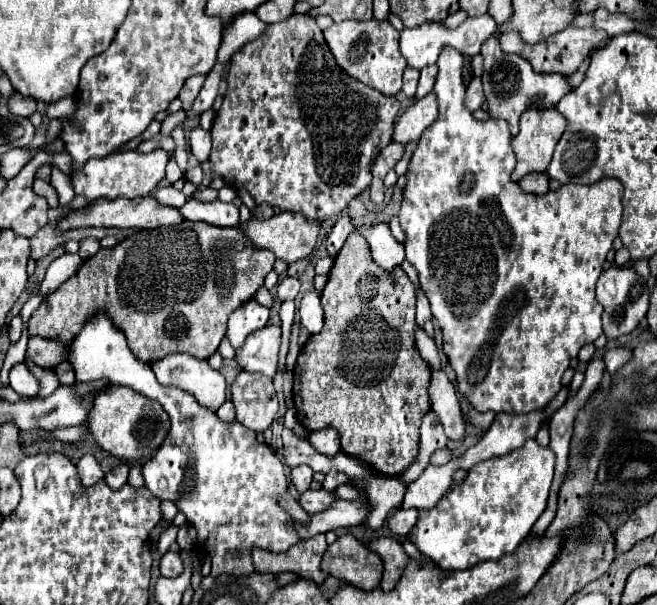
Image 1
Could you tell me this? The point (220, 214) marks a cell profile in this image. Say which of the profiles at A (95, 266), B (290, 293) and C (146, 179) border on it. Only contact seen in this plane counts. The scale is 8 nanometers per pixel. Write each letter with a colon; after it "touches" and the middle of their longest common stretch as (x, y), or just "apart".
A: touches (210, 223)
B: apart
C: apart

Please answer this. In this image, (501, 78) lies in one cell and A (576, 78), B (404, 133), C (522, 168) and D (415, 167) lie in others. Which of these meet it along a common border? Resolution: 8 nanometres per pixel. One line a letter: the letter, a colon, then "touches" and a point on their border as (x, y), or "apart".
A: touches (568, 82)
B: apart
C: touches (526, 109)
D: touches (508, 124)

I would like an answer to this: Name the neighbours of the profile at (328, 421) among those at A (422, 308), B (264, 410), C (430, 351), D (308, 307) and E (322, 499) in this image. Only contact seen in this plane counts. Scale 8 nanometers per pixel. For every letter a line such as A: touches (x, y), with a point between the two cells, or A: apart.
A: touches (415, 307)
B: apart
C: touches (419, 352)
D: touches (323, 315)
E: apart

